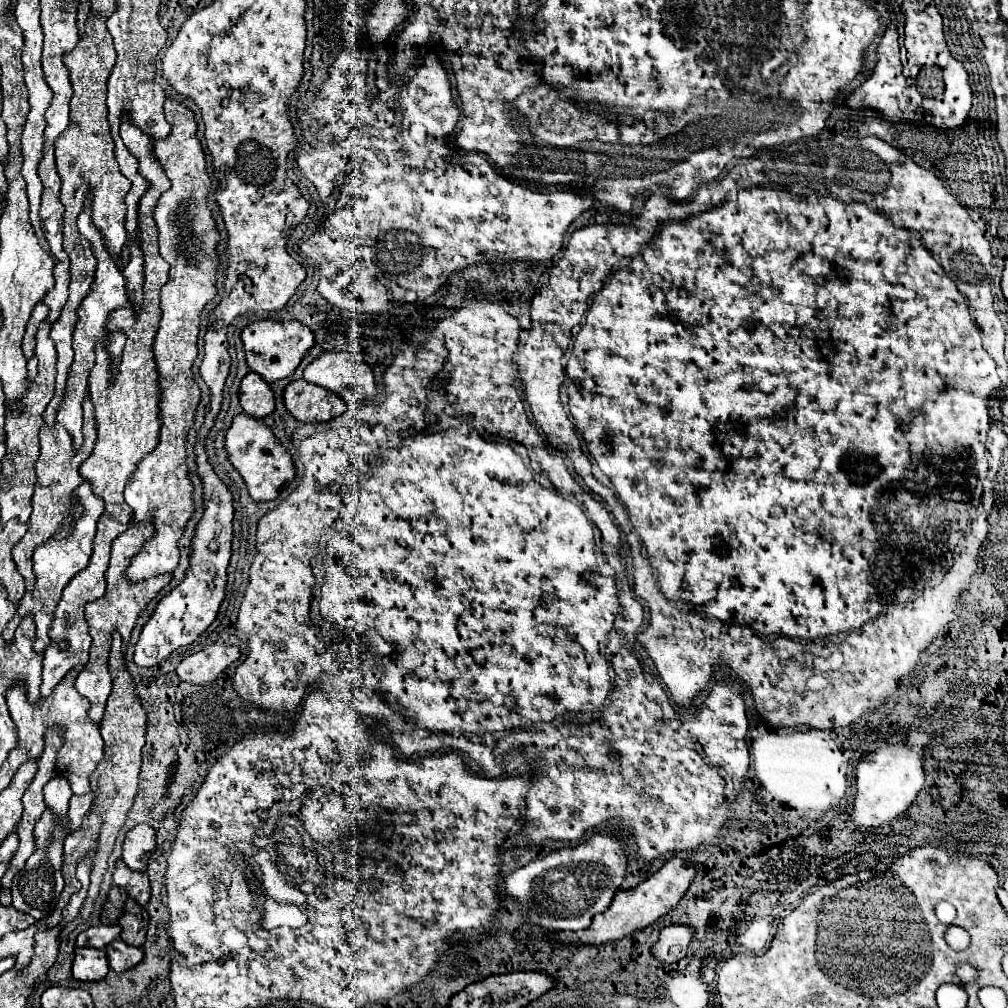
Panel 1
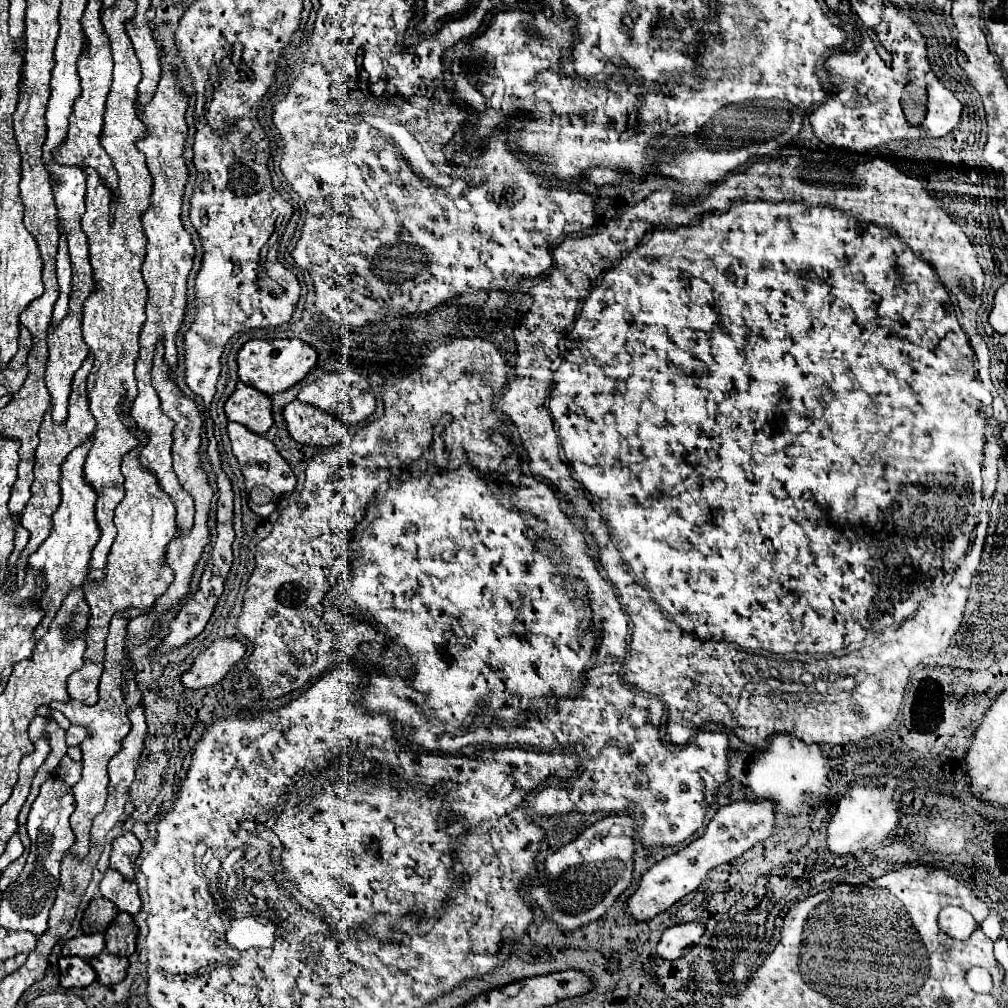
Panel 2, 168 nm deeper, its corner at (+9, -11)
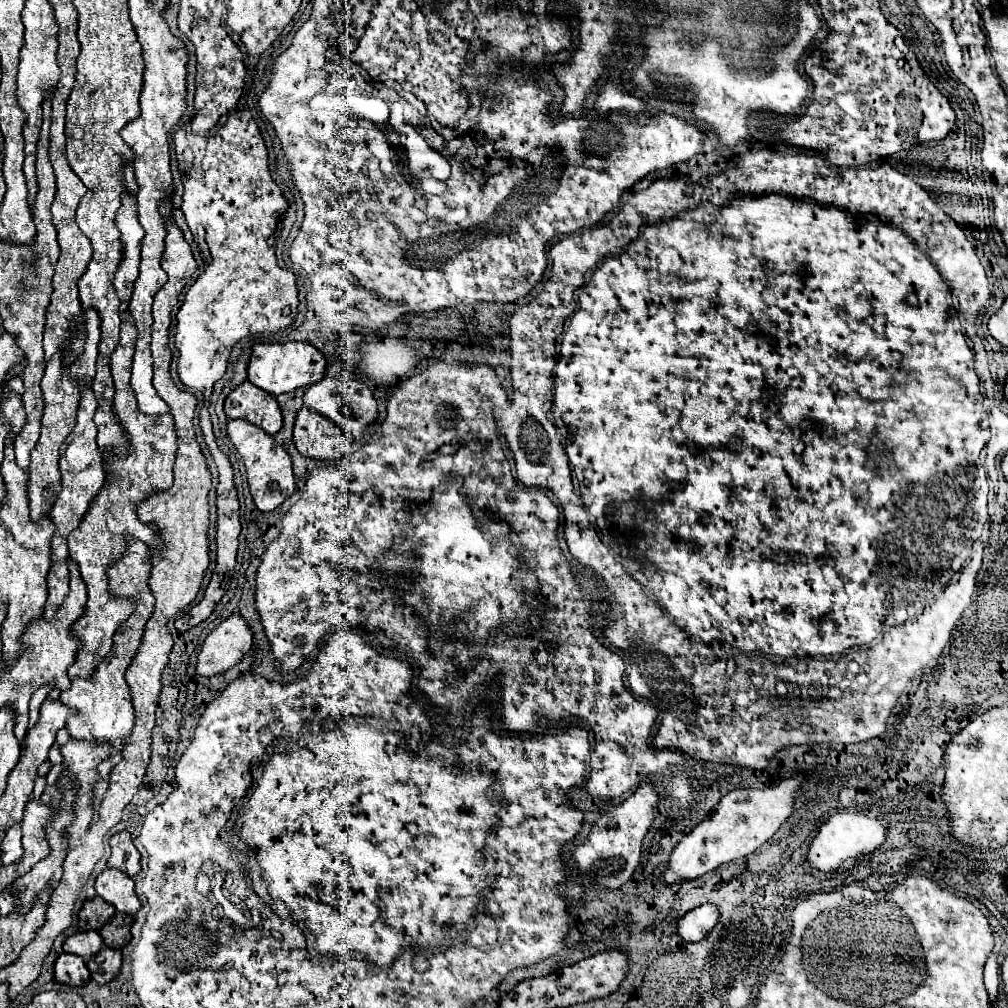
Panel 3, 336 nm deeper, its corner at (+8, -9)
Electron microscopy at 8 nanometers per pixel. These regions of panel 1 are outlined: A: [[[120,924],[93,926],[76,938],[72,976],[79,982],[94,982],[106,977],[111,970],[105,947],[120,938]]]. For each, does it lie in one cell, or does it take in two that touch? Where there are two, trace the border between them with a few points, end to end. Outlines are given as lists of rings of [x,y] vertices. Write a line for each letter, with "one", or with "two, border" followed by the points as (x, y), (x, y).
A: two, border (77, 948), (88, 946), (104, 950)

